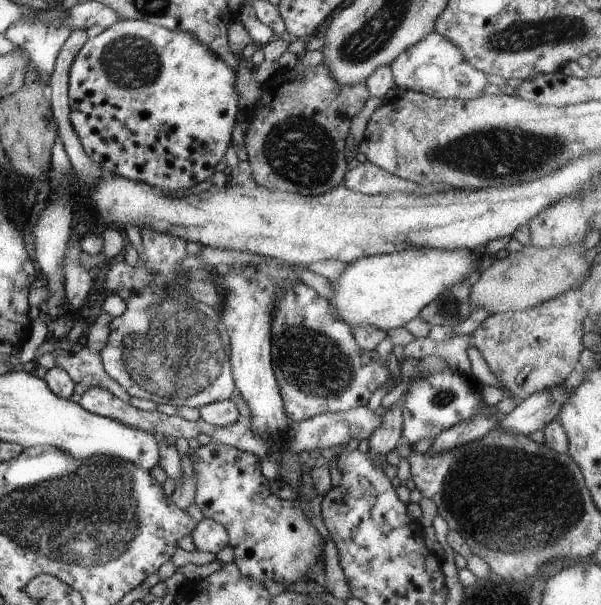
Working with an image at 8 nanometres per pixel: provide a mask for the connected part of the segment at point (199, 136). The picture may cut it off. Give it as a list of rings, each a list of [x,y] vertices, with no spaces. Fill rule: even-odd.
[[[134,19],[120,20],[95,38],[88,38],[79,50],[68,75],[68,98],[70,101],[70,120],[79,136],[85,153],[91,160],[102,167],[106,174],[118,175],[128,180],[141,182],[155,189],[170,191],[193,188],[216,173],[217,164],[224,158],[225,152],[232,141],[232,131],[237,125],[238,91],[234,85],[235,74],[224,61],[197,41],[189,32],[171,31],[152,23]]]

